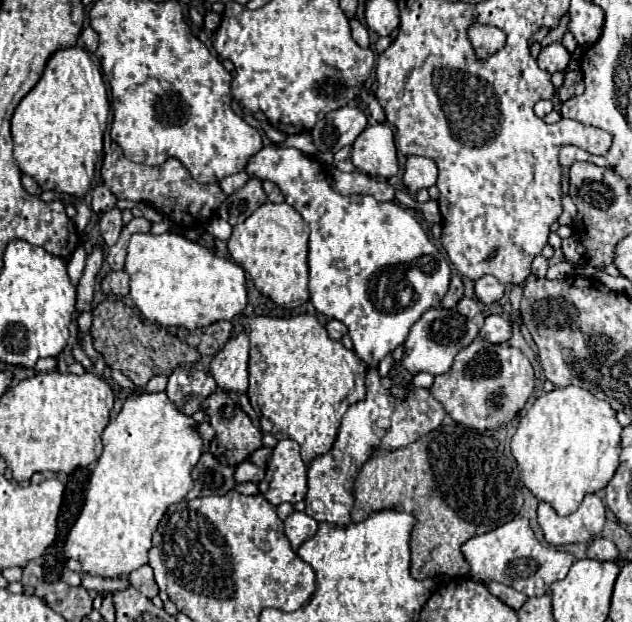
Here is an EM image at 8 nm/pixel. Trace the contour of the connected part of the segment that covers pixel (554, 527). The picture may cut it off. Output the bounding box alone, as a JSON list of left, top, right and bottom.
[538,493,606,545]

